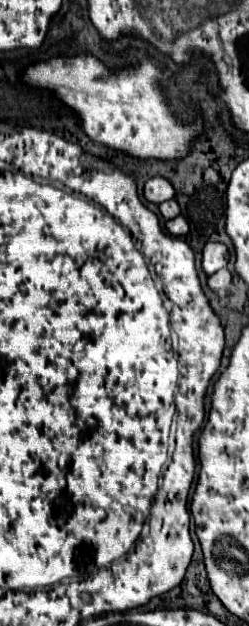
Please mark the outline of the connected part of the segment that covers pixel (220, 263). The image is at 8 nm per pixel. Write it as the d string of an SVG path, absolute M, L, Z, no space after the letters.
M206 243L204 251L202 251L202 267L208 275L214 275L218 269L226 267L228 261L226 261L226 253L228 253L228 259L230 259L230 251L224 243Z

